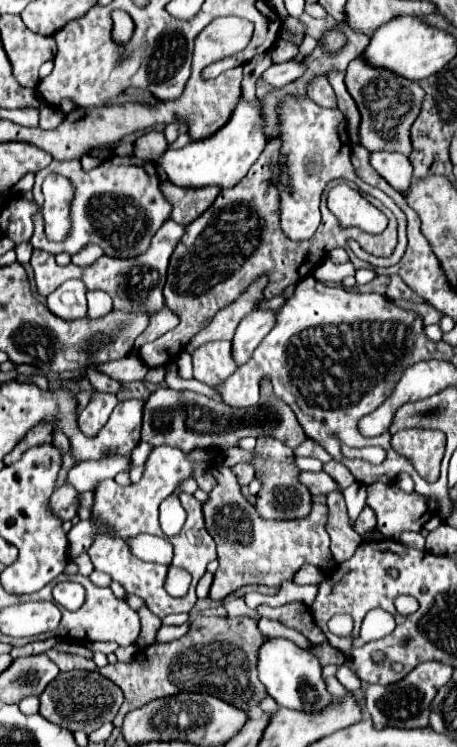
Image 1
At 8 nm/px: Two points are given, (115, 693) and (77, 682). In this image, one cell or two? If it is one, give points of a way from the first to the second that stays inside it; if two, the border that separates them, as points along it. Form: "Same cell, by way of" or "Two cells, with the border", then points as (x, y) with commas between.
Same cell, by way of (95, 687)

